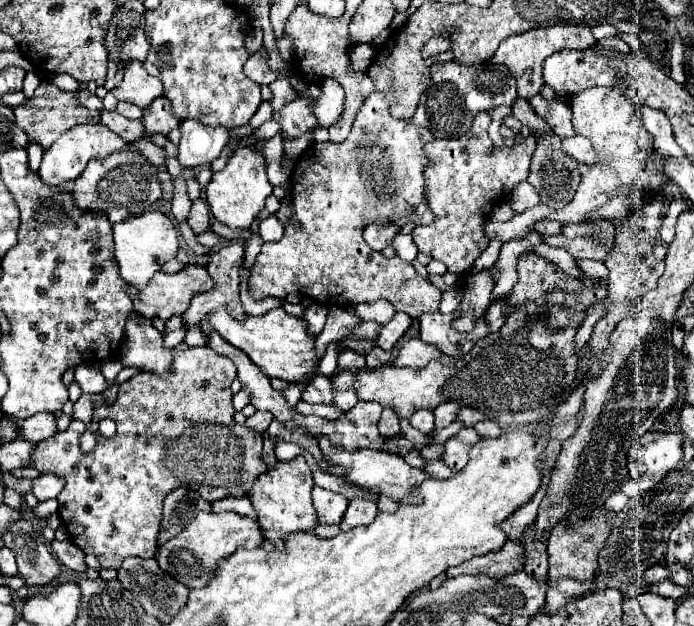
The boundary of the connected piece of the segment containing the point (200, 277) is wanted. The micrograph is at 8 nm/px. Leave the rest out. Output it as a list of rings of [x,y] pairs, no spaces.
[[[187,265],[183,271],[177,271],[173,275],[167,275],[163,271],[159,271],[155,277],[151,277],[151,281],[147,283],[145,289],[135,289],[129,287],[127,295],[133,301],[133,307],[137,313],[141,313],[143,317],[151,319],[151,317],[159,317],[163,321],[171,319],[173,315],[183,315],[191,303],[191,299],[199,293],[199,291],[209,291],[213,287],[213,279],[207,275],[207,269],[201,265]]]

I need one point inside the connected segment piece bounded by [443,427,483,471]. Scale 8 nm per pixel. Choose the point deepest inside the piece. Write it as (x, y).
(457, 449)

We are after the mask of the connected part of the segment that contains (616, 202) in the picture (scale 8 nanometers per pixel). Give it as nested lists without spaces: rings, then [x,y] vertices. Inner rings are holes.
[[[587,89],[585,93],[575,93],[569,99],[569,107],[573,111],[573,129],[577,135],[583,135],[591,141],[597,163],[585,165],[579,163],[581,181],[575,199],[563,211],[549,211],[543,203],[537,207],[513,215],[511,221],[497,223],[487,221],[485,235],[499,237],[503,243],[525,237],[529,227],[533,227],[541,219],[557,219],[559,223],[573,221],[595,221],[595,219],[623,219],[633,209],[633,201],[643,199],[643,191],[651,191],[663,183],[663,177],[657,173],[647,173],[647,159],[653,155],[653,139],[649,131],[643,127],[643,119],[639,119],[639,111],[633,103],[613,89]]]

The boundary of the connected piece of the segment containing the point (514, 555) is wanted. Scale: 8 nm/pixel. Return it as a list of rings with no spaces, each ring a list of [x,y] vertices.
[[[507,541],[499,551],[491,551],[483,557],[473,557],[463,565],[447,569],[447,577],[479,575],[479,573],[501,577],[501,575],[517,573],[521,569],[523,569],[523,547],[519,547],[519,543],[515,541]]]

